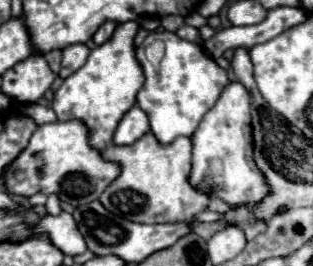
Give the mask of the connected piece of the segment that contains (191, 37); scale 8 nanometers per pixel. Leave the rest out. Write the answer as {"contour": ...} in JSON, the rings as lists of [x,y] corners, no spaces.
{"contour":[[[187,24],[177,30],[177,36],[183,38],[183,40],[189,40],[189,42],[195,42],[195,44],[203,44],[203,40],[199,36],[199,30],[193,28],[193,26],[187,26]]]}

